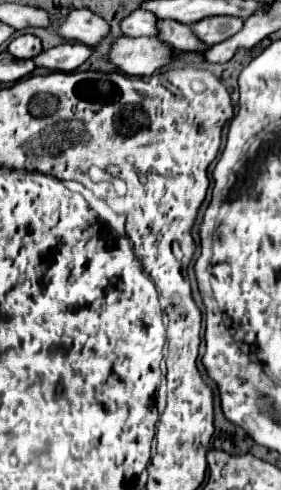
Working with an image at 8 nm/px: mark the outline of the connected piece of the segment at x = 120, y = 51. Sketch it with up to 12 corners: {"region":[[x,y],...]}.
{"region":[[120,36],[104,56],[128,76],[152,76],[170,48],[150,38]]}

